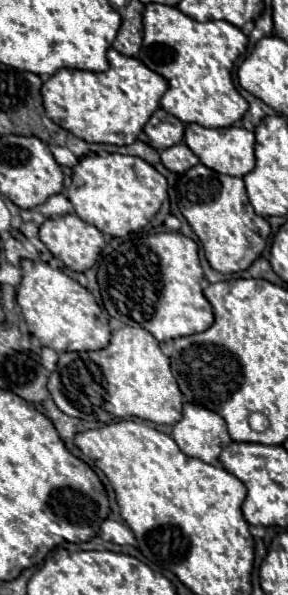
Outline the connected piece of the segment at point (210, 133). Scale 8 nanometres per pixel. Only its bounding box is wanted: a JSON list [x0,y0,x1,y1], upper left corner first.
[185,123,255,177]

